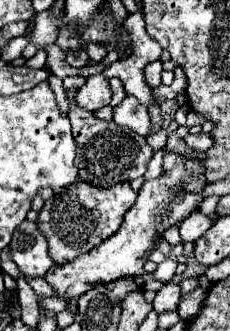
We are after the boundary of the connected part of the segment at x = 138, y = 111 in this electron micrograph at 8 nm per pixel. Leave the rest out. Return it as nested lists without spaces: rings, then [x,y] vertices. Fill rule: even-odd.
[[[127,94],[123,98],[123,102],[119,106],[113,108],[113,120],[119,124],[119,126],[127,126],[131,130],[135,130],[137,134],[141,136],[147,136],[149,134],[149,112],[147,108],[131,94]]]

